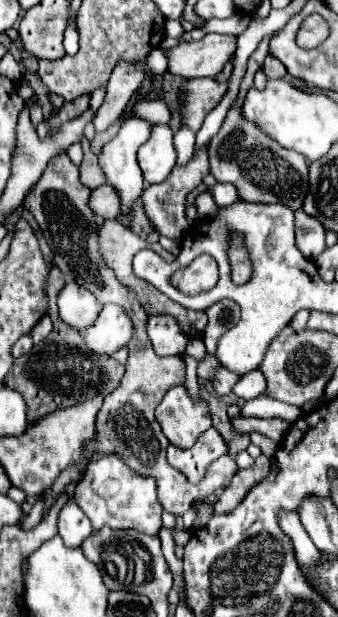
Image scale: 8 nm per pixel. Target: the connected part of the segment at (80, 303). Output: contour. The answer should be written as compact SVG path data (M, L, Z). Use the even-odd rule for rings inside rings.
M72 282L64 286L64 290L60 292L58 308L60 308L60 318L66 324L70 324L76 330L86 330L96 322L102 304L94 298L94 294L82 290L82 286Z

